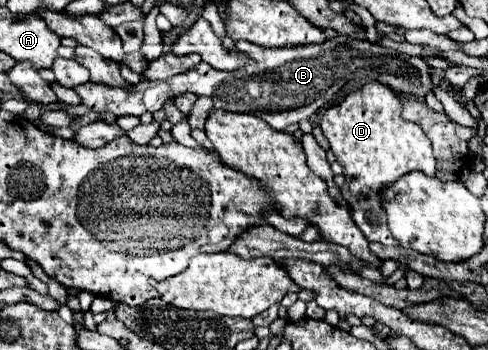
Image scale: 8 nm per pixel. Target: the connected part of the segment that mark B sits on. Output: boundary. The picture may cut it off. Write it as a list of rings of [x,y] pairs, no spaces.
[[[342,35],[328,39],[326,43],[306,47],[258,47],[240,41],[240,51],[244,51],[252,63],[240,67],[238,71],[218,71],[208,63],[200,61],[186,73],[174,75],[174,79],[140,81],[132,87],[132,91],[118,91],[114,87],[106,87],[92,81],[74,87],[74,91],[78,91],[82,105],[86,105],[94,113],[138,117],[146,111],[154,113],[162,109],[168,99],[190,91],[194,95],[212,97],[216,109],[254,113],[278,131],[286,129],[292,123],[300,123],[302,119],[308,119],[320,109],[324,109],[344,89],[348,81],[378,81],[392,87],[398,95],[406,95],[406,99],[424,99],[430,91],[434,91],[430,75],[432,67],[426,63],[426,59],[396,53],[370,41],[346,39]]]

